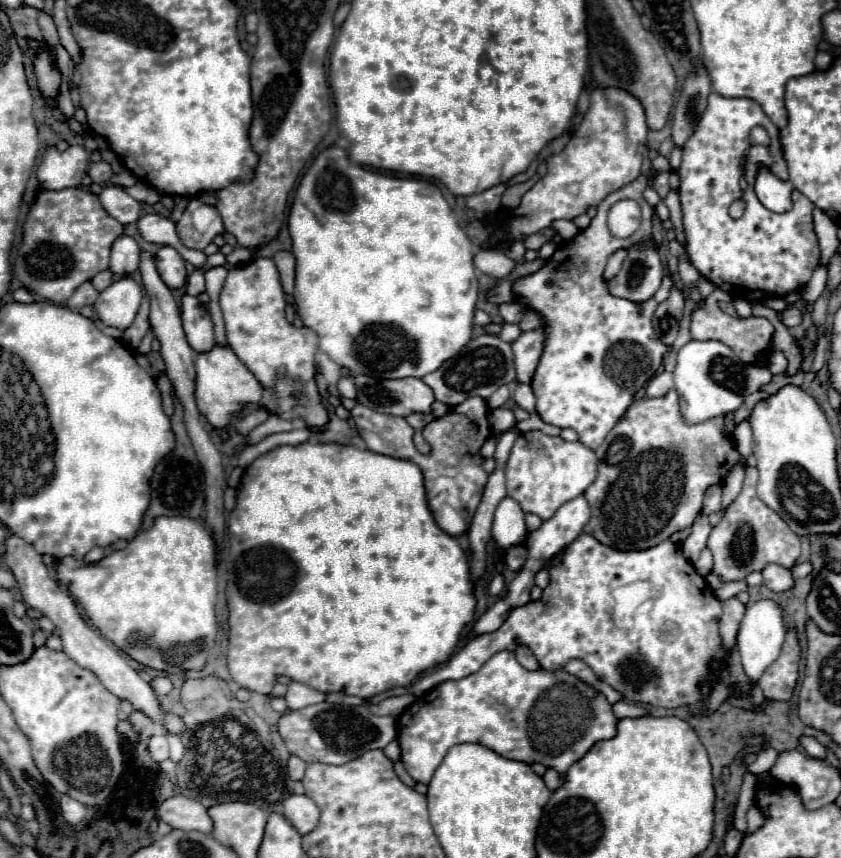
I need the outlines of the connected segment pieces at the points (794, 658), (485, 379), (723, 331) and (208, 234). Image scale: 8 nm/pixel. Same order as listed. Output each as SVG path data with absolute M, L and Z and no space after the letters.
M789 629L779 659L763 671L759 681L755 681L755 685L763 689L763 695L767 699L773 699L773 701L791 699L799 677L799 659L801 659L799 637L795 629Z
M479 335L469 345L463 347L459 355L445 361L437 371L423 377L423 381L433 387L437 401L443 403L463 403L467 397L491 397L493 391L497 391L501 385L517 383L517 373L513 365L513 349L511 343L505 343L497 335Z
M705 303L703 309L697 309L691 315L691 337L697 341L711 341L717 339L721 343L725 343L727 347L733 349L733 353L739 357L741 363L753 365L763 353L767 353L771 349L771 337L773 337L773 325L763 319L763 317L731 317L727 313L723 313L717 305Z
M191 199L181 215L181 221L177 221L177 235L181 243L189 249L203 251L215 239L215 235L223 235L223 233L225 227L217 209L201 203L199 199Z

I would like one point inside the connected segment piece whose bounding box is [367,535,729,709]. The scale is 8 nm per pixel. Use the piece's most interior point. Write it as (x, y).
(644, 621)

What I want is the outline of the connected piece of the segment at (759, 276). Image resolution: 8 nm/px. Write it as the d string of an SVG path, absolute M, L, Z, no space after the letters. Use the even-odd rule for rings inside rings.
M717 93L709 95L709 107L697 125L697 131L685 143L683 161L677 171L681 179L679 195L687 251L691 263L703 277L727 291L733 299L745 301L785 297L791 291L803 289L821 263L821 251L813 231L813 203L799 191L793 191L791 211L773 213L765 209L753 189L761 167L767 167L781 181L789 179L779 129L753 99L727 99ZM753 127L763 127L767 131L771 137L769 147L749 143ZM743 155L747 155L745 189L739 185L739 161ZM737 199L745 201L745 215L741 219L731 219L729 205Z

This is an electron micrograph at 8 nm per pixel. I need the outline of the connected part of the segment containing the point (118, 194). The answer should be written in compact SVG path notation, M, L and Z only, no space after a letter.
M107 185L107 187L103 187L99 199L101 199L101 205L105 207L105 211L109 211L109 215L113 215L123 225L137 221L141 215L141 203L135 201L131 195L127 195L127 191L123 187Z

